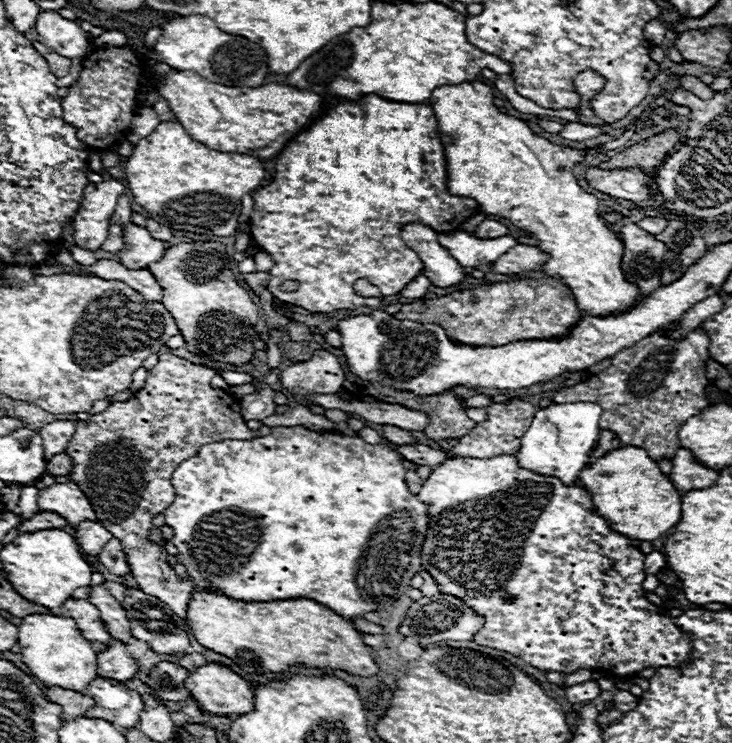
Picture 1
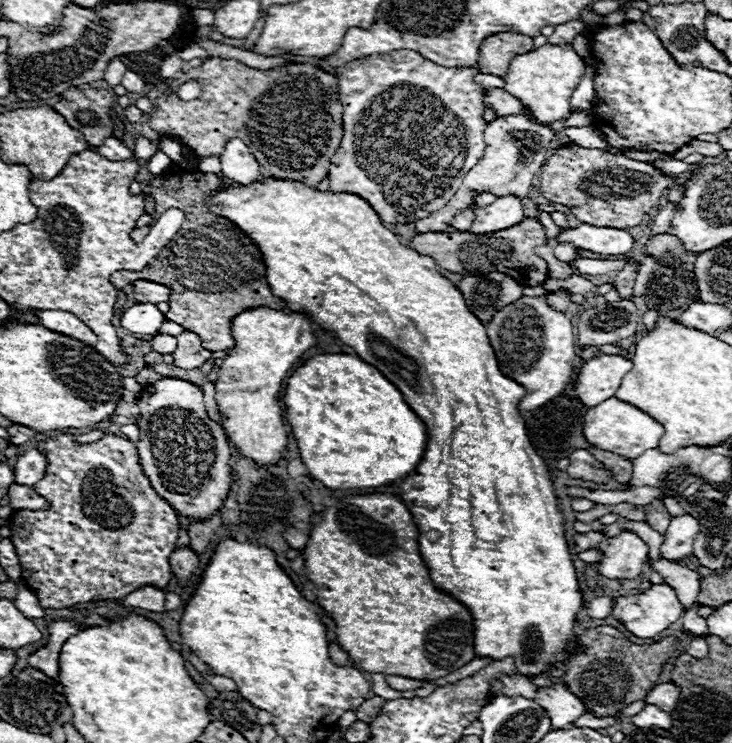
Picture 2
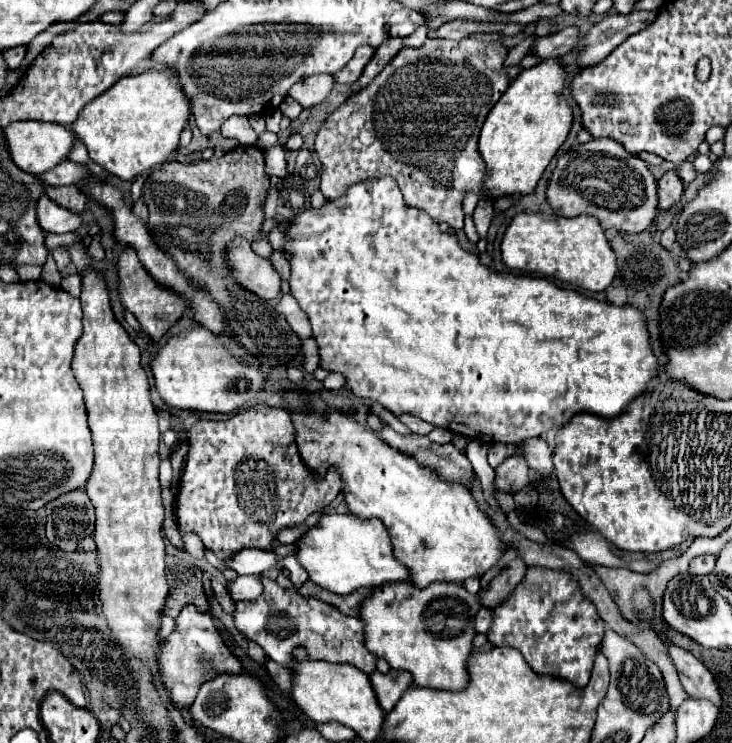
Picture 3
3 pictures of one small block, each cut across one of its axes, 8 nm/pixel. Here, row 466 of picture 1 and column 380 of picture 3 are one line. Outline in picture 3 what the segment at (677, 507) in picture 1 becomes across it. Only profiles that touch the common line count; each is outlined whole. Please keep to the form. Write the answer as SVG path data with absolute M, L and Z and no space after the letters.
M410 582L382 584L360 606L364 644L372 654L384 658L390 668L410 672L416 686L462 690L468 680L466 660L472 652L474 616L478 610L478 598L460 584L434 582L424 590L414 588Z

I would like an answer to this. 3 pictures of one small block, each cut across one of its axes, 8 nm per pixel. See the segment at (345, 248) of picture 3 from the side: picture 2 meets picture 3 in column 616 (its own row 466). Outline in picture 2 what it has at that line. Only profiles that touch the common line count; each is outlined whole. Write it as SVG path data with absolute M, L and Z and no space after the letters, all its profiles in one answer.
M318 354L286 380L286 418L292 426L300 458L312 478L328 488L376 488L404 478L424 456L426 426L406 404L402 392L372 364L356 354Z

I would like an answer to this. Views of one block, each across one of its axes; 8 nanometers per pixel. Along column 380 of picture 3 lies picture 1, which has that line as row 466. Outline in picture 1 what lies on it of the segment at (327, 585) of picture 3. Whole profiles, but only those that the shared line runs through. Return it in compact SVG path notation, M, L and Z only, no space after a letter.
M568 402L568 404L550 404L540 408L522 436L522 446L516 452L520 466L534 470L538 474L556 476L564 484L578 482L580 472L588 464L590 452L596 448L600 426L598 420L602 416L602 408L594 402Z

